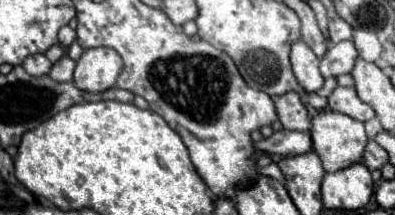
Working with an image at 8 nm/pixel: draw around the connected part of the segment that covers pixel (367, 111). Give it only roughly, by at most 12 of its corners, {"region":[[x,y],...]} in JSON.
{"region":[[337,87],[329,109],[357,121],[369,121],[375,111],[357,97],[355,87]]}

